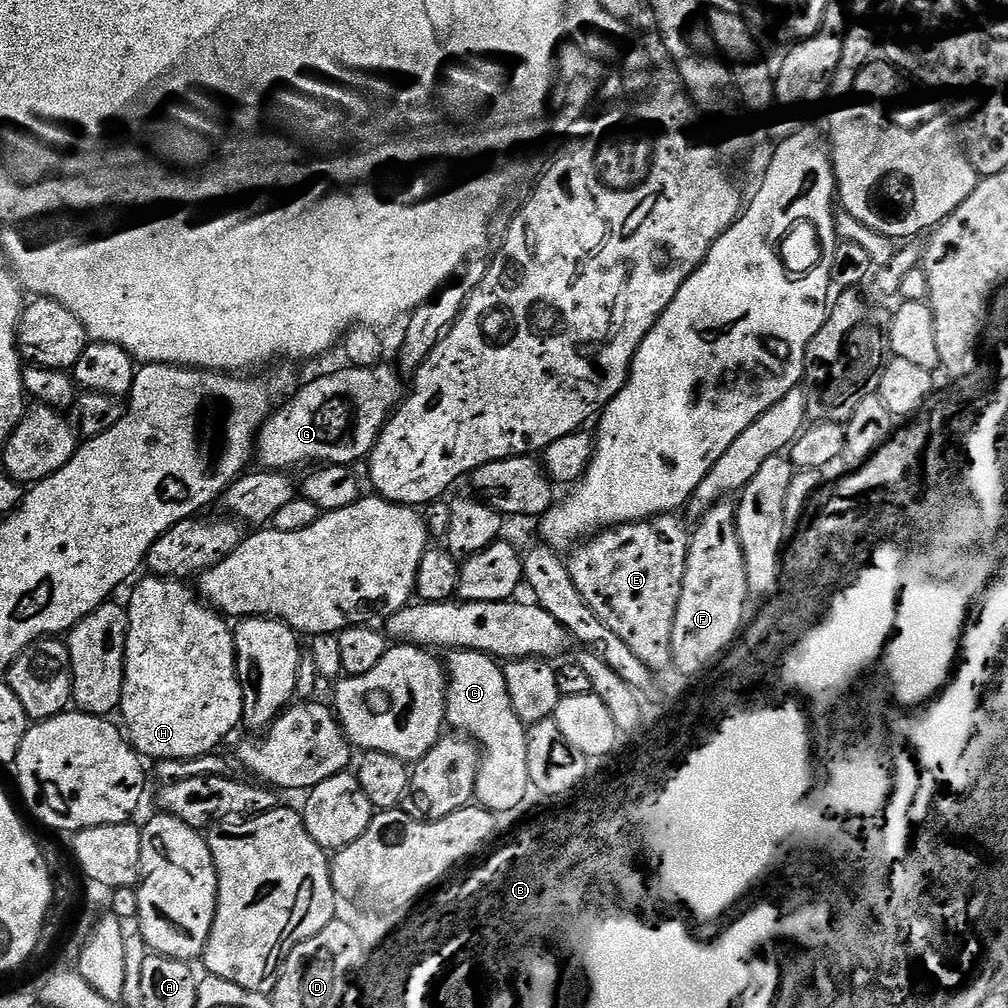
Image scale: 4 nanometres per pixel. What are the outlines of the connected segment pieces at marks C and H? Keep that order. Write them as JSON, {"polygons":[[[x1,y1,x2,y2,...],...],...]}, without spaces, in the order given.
{"polygons":[[[452,650,447,656,447,723,451,727,453,724,461,728,456,730,471,738,482,749,475,799,479,807,489,812,512,812,530,793,530,766,526,766,528,728,520,721,518,714,514,714,504,669,493,657,481,652]],[[151,574,145,575,145,580,135,581,136,589,132,597,126,600,128,609,128,637,126,638,126,658,124,659,124,685,122,686,122,698,118,709,118,716,124,719,122,723,126,739,141,757,149,756,152,762,163,760,194,760,202,756,211,756,216,748,232,731,241,727,244,719,244,695,240,679,236,673,236,638,229,621,215,608,209,606,195,591,188,589,187,583,178,580,166,580]]]}

